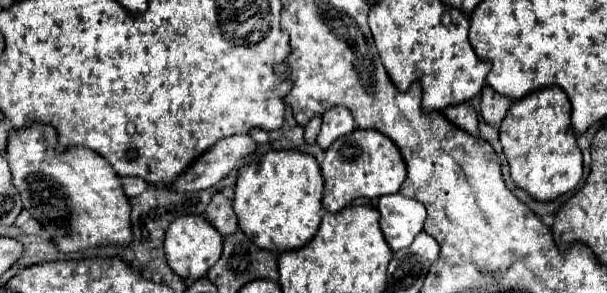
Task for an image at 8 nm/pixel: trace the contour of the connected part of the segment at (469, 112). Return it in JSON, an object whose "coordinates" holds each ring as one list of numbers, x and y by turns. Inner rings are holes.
{"coordinates":[[463,102,463,104,457,104,457,106,445,108,445,110,443,110,443,116,447,116,447,120,451,120,453,126,469,132,471,136,477,136,479,116,477,116,475,108,473,108,469,102]]}

